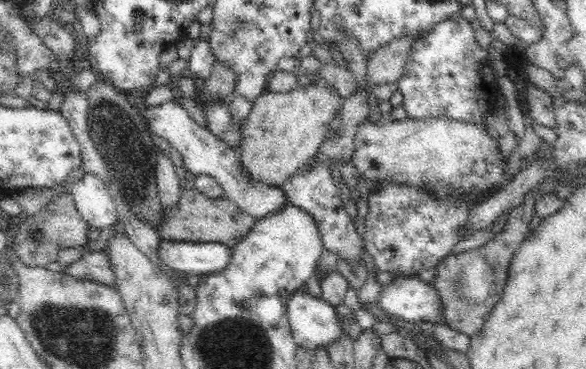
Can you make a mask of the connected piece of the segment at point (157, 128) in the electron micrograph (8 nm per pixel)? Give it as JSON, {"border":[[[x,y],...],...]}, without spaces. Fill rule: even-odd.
{"border":[[[178,101],[166,102],[159,106],[147,106],[147,122],[154,133],[167,140],[172,148],[180,152],[183,157],[182,163],[187,170],[195,176],[207,174],[215,178],[225,192],[224,197],[232,200],[254,219],[276,213],[284,207],[286,196],[284,189],[251,179],[247,171],[241,167],[235,150],[208,129],[198,126]]]}

